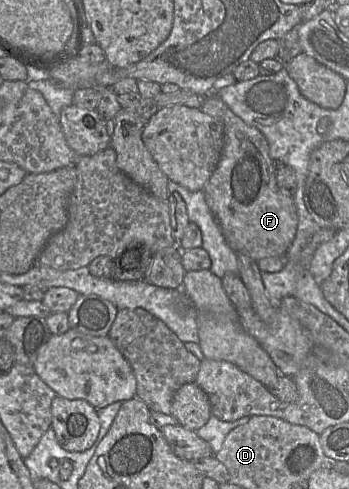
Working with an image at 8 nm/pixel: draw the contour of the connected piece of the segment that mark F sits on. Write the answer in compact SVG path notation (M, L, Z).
M215 93L202 98L201 110L224 124L222 154L203 191L206 203L218 221L227 243L236 253L246 254L255 261L286 255L297 234L297 208L292 193L284 191L277 183L275 160L270 157L266 137L256 127L246 124L235 115Z

